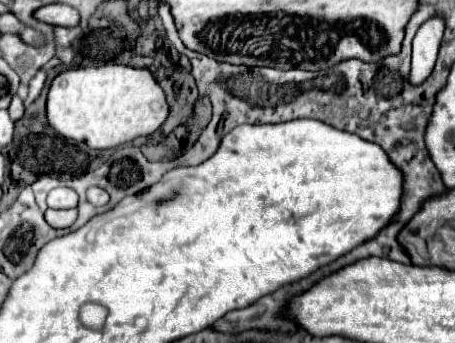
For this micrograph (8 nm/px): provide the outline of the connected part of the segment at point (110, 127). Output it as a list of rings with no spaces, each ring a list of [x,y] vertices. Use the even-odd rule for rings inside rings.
[[[104,64],[104,66],[88,66],[88,68],[74,68],[58,74],[52,80],[48,92],[48,122],[50,126],[64,138],[84,142],[90,148],[116,148],[120,144],[132,142],[138,136],[154,134],[168,118],[168,102],[166,94],[154,76],[148,70],[138,70],[132,66],[122,64]]]

